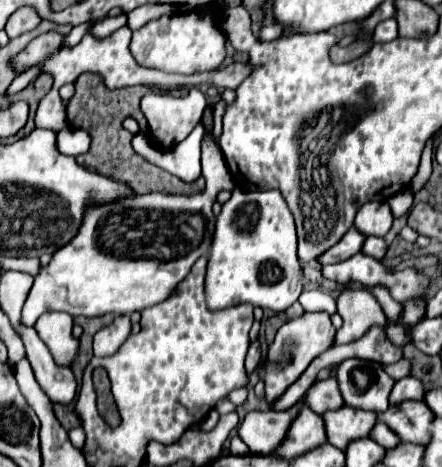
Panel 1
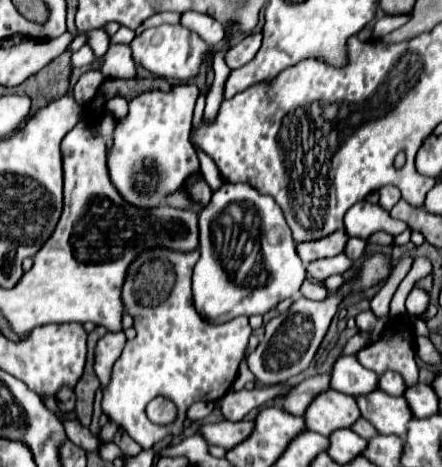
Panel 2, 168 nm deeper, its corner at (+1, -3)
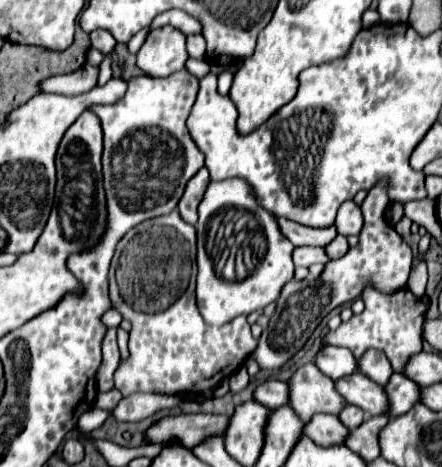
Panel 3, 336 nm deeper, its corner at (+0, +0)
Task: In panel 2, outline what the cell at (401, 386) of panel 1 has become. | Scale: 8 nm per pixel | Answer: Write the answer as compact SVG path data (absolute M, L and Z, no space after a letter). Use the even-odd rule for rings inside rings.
M386 371L384 375L378 377L378 389L386 391L388 395L404 395L404 381L400 375L396 375L394 371Z

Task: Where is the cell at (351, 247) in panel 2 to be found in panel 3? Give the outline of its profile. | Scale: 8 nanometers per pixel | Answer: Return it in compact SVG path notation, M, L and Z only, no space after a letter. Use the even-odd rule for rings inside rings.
M337 236L337 238L333 240L333 244L325 246L325 250L329 252L331 258L341 258L341 256L347 254L347 250L349 250L349 242L347 242L345 236Z

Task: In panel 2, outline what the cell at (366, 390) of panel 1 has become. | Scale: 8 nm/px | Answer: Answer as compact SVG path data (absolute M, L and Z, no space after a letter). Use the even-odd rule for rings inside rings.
M338 355L330 369L330 387L352 397L368 395L378 387L378 375L362 367L356 355Z

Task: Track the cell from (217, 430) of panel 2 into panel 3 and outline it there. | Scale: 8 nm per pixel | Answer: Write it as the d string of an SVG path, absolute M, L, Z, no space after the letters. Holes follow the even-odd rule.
M179 414L167 416L147 430L149 442L177 440L187 448L199 446L209 436L225 436L229 428L229 416L215 414Z

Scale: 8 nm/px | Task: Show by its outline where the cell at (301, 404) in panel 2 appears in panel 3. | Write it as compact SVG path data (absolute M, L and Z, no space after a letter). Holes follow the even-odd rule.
M279 380L265 382L255 390L255 400L261 402L263 406L267 406L269 410L287 406L289 404L289 388L285 382L279 382Z

